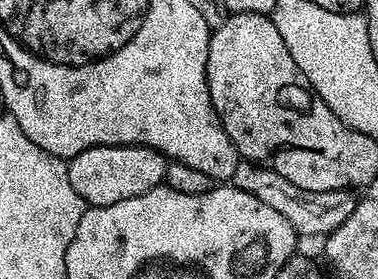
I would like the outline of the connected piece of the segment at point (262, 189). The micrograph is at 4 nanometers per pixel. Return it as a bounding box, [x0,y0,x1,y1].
[232,160,358,238]

